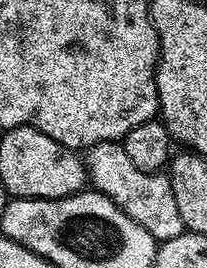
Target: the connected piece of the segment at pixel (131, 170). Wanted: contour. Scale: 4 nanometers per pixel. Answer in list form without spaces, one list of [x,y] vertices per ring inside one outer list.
[[[118,142],[98,143],[86,148],[85,166],[90,186],[99,194],[109,197],[157,241],[184,234],[181,212],[177,209],[177,197],[173,197],[173,185],[166,174],[137,169],[137,165],[129,161],[125,149]]]

